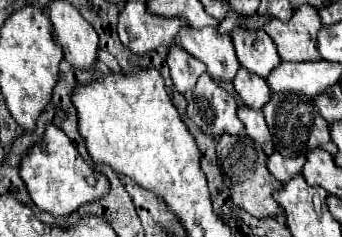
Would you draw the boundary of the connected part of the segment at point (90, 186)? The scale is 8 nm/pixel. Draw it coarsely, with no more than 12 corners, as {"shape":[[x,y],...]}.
{"shape":[[46,125],[20,177],[58,217],[108,193],[68,135]]}

